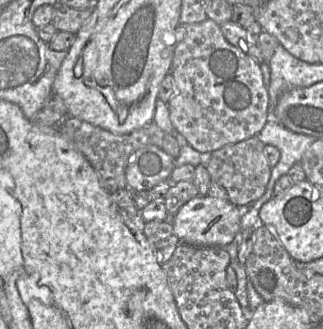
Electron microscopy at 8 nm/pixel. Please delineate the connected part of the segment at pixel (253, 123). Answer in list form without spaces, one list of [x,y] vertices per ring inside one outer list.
[[[210,18],[179,27],[171,74],[174,92],[168,101],[170,120],[175,132],[199,152],[213,152],[221,147],[257,136],[270,119],[269,93],[260,64],[250,55],[230,44],[221,28]]]

